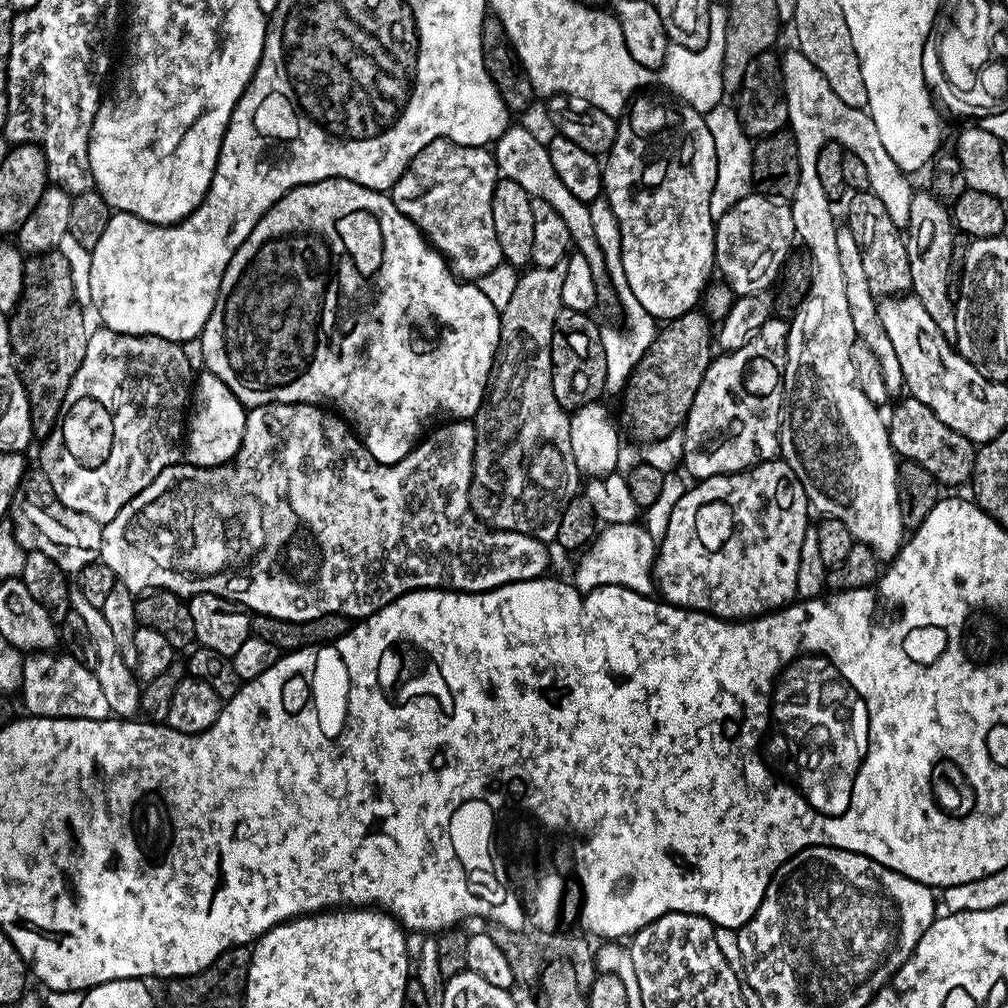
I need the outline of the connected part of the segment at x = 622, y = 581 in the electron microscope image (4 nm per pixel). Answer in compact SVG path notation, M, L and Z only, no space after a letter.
M616 523L605 525L595 536L592 543L583 549L580 561L576 564L574 583L581 593L593 592L602 586L626 586L643 596L652 596L654 592L654 572L650 567L656 563L658 542L651 538L647 527L639 523Z

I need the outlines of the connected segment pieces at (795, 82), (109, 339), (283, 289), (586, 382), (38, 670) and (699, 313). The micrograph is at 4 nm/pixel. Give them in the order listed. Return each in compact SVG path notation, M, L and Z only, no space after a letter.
M790 48L781 55L780 72L784 82L784 97L785 104L788 108L788 128L795 138L795 145L798 146L798 190L794 190L794 194L790 198L791 213L793 215L794 228L798 237L799 243L802 245L803 251L808 252L812 256L812 281L809 286L809 292L805 296L805 300L797 306L796 312L790 317L788 325L788 345L786 346L786 362L784 363L784 406L782 415L780 417L780 451L779 455L790 466L790 470L794 470L794 474L798 478L798 482L802 482L804 492L808 496L809 505L813 509L816 508L820 514L824 516L833 516L838 518L838 522L843 522L846 525L846 530L850 530L853 541L857 544L865 544L870 546L872 553L876 555L876 559L881 562L891 562L895 556L900 552L900 548L904 545L906 539L906 531L902 524L902 513L899 509L898 502L898 488L896 487L898 455L895 449L892 448L890 438L888 437L888 425L885 417L880 417L881 409L876 407L874 402L870 402L866 398L862 390L856 382L855 365L851 362L850 346L858 339L856 331L854 330L854 322L850 318L850 305L846 302L846 281L842 279L842 258L838 258L838 238L836 237L837 225L832 224L832 208L826 190L822 190L822 181L818 178L818 151L822 146L836 141L842 145L847 151L858 154L858 158L862 158L862 162L866 162L866 170L870 173L869 189L878 198L882 200L886 211L894 220L897 226L901 229L907 229L908 219L910 218L910 202L912 201L912 193L914 185L911 184L909 175L905 173L894 162L894 158L890 154L886 154L886 146L882 146L882 137L878 134L878 126L875 125L871 115L865 110L858 107L849 107L846 102L839 98L838 94L831 89L826 78L819 73L818 68L797 48Z
M103 326L97 327L97 329L97 332L96 330L89 331L86 356L78 367L77 373L74 374L73 381L70 382L70 388L62 402L60 416L57 418L52 432L39 445L41 448L38 468L44 473L50 486L54 486L54 494L61 502L70 506L70 510L78 510L78 514L90 514L90 518L94 518L103 526L110 522L110 518L114 518L114 514L118 514L118 510L122 510L122 506L126 506L126 502L130 502L130 498L134 498L142 490L146 490L146 486L150 486L150 482L154 482L154 478L158 478L158 474L162 474L162 470L166 470L172 464L181 463L182 441L186 436L186 413L190 408L190 397L194 387L194 371L192 372L192 364L188 361L187 354L184 353L186 350L184 344L175 344L166 338L157 336L118 334Z
M337 178L334 180L319 180L318 182L310 182L309 184L292 188L281 200L274 202L272 209L261 218L258 226L254 226L254 230L250 230L250 238L246 238L246 242L242 242L242 246L238 246L234 258L230 258L230 266L226 266L226 270L222 274L220 293L216 296L214 310L210 314L206 326L200 331L198 337L199 344L200 352L204 355L203 367L207 371L213 372L218 378L222 378L222 382L226 382L226 386L230 386L232 393L244 403L245 409L251 410L263 404L315 404L317 406L327 406L329 409L335 410L346 417L347 423L351 425L356 435L363 442L364 449L379 464L393 464L402 458L406 458L406 454L410 454L412 449L420 443L422 433L425 431L424 423L427 420L432 420L435 416L440 415L448 416L444 418L475 417L476 411L484 403L484 397L490 387L490 377L496 363L496 353L500 351L500 313L490 304L489 299L482 294L482 290L477 288L475 283L465 282L452 271L448 261L445 260L437 248L429 244L428 237L420 231L420 228L414 226L414 222L410 222L410 218L406 218L406 214L402 214L402 210L398 210L398 206L394 206L391 195L375 192L353 180Z
M561 307L558 318L554 322L554 334L552 335L552 385L554 386L554 398L566 410L575 410L592 401L599 401L605 395L606 382L606 354L603 352L602 338L600 337L601 325L592 321L593 317L587 312L570 310Z
M33 651L24 661L22 686L19 695L34 716L57 716L71 720L106 720L112 716L102 686L98 686L95 671L89 665L79 664L67 654L55 656L55 651Z
M692 309L667 321L657 331L655 340L635 367L622 396L624 422L640 443L661 440L683 425L694 394L713 358L714 328L711 319L701 309Z

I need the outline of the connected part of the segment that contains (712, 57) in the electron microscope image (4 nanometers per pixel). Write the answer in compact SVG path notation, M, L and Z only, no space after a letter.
M713 3L711 9L710 34L706 46L695 50L677 47L669 55L666 67L659 73L659 75L661 74L661 82L673 92L673 94L671 93L673 97L679 98L683 103L690 105L694 111L702 113L713 110L722 103L726 96L724 83L722 82L722 66L726 56L728 9L723 3Z

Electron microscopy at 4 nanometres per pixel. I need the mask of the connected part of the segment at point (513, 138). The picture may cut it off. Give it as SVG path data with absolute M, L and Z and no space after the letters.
M509 126L494 145L494 155L499 175L506 180L518 182L522 190L532 195L533 200L545 200L562 214L562 222L566 222L566 230L570 230L570 238L575 251L584 255L586 262L590 262L590 270L600 274L605 271L602 250L598 246L598 238L594 238L594 222L590 218L590 210L587 204L583 204L570 190L566 190L562 178L554 171L554 165L550 162L547 143L539 140L528 128L516 128Z

